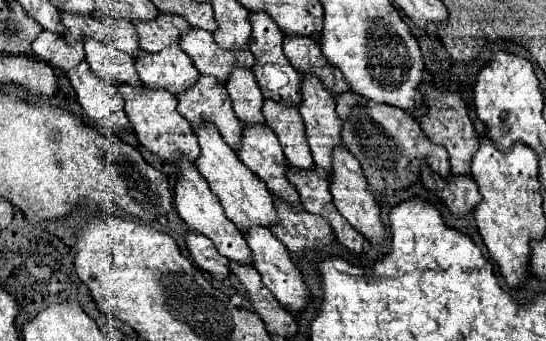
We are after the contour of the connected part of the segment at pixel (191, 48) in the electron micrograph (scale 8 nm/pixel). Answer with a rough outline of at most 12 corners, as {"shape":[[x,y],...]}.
{"shape":[[196,27],[180,47],[198,73],[226,83],[234,67],[254,67],[248,49],[236,53],[216,45]]}

